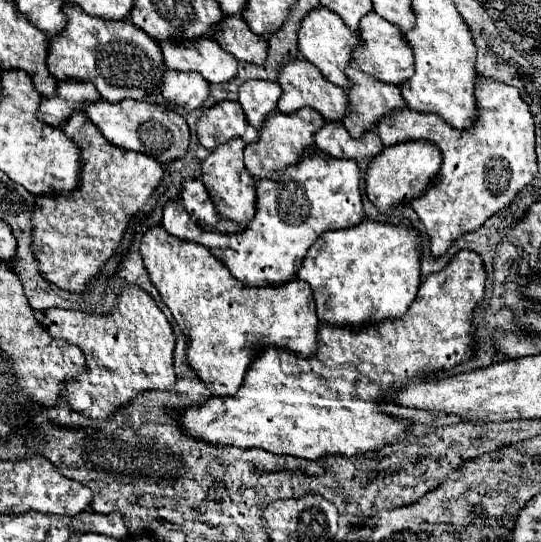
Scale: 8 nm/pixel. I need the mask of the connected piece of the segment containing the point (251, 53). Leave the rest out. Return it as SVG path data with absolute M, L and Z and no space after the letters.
M224 17L214 37L220 47L234 55L238 61L262 65L268 57L266 39L254 35L242 17Z

